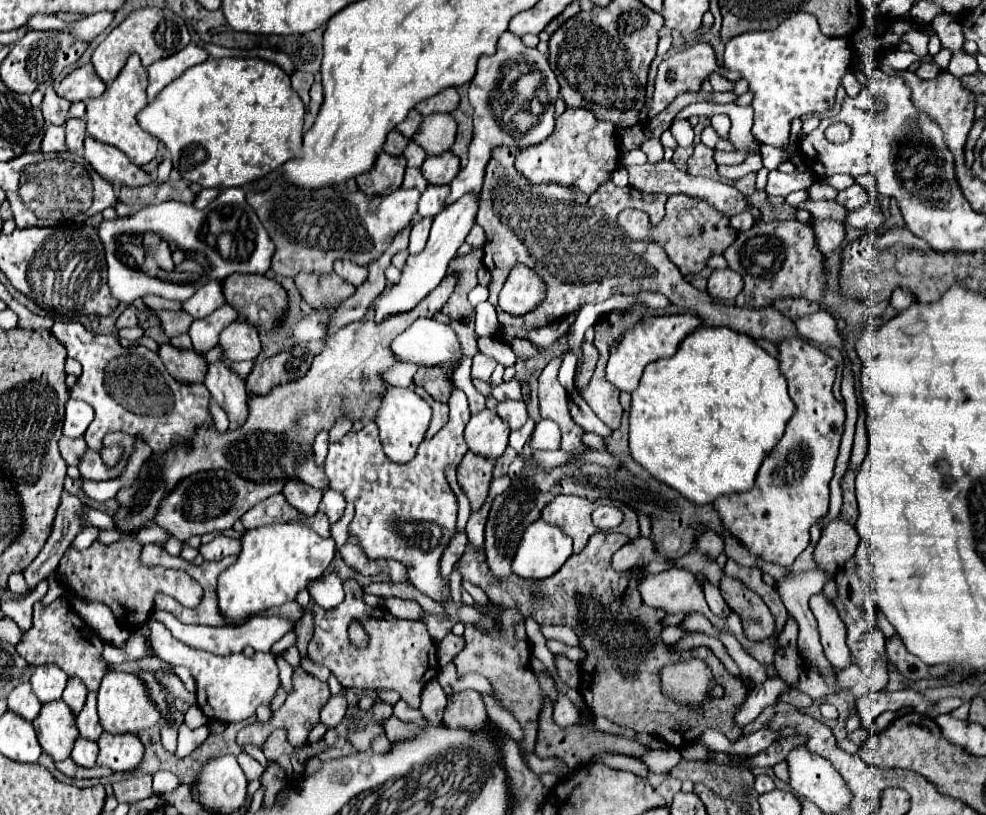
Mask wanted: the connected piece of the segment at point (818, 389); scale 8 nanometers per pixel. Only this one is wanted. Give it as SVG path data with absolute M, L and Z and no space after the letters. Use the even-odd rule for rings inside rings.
M799 337L783 339L777 343L777 347L779 347L777 355L779 369L789 385L789 395L795 403L795 415L789 419L783 437L761 465L753 489L745 493L733 493L727 497L717 497L713 507L719 511L727 531L735 535L753 555L783 567L791 567L793 561L809 545L809 527L815 521L823 519L829 511L829 481L833 477L841 435L845 431L845 405L837 401L831 391L835 381L835 361L829 355L825 355L823 351L815 349L805 339ZM793 451L799 453L799 461L787 461L787 455Z

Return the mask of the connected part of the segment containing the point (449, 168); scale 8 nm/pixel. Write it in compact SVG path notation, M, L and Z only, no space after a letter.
M451 151L435 157L427 157L421 165L421 173L431 185L449 185L459 173L459 157Z

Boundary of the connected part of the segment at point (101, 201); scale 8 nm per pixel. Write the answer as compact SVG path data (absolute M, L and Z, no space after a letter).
M93 169L93 205L89 209L89 217L95 213L101 213L107 207L117 205L117 195L113 191L113 185L105 181L95 169Z

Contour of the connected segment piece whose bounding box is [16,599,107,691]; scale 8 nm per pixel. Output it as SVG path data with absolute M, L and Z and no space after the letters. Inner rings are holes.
M57 599L51 605L43 605L41 601L35 603L33 627L25 631L23 641L16 646L16 651L31 666L51 663L59 665L69 677L79 677L89 691L99 689L99 683L107 669L107 665L101 659L101 651L103 651L101 639L95 633L91 633L91 629L85 625L81 617L77 617L75 621L75 611L65 599ZM75 627L77 627L77 639L75 639Z

